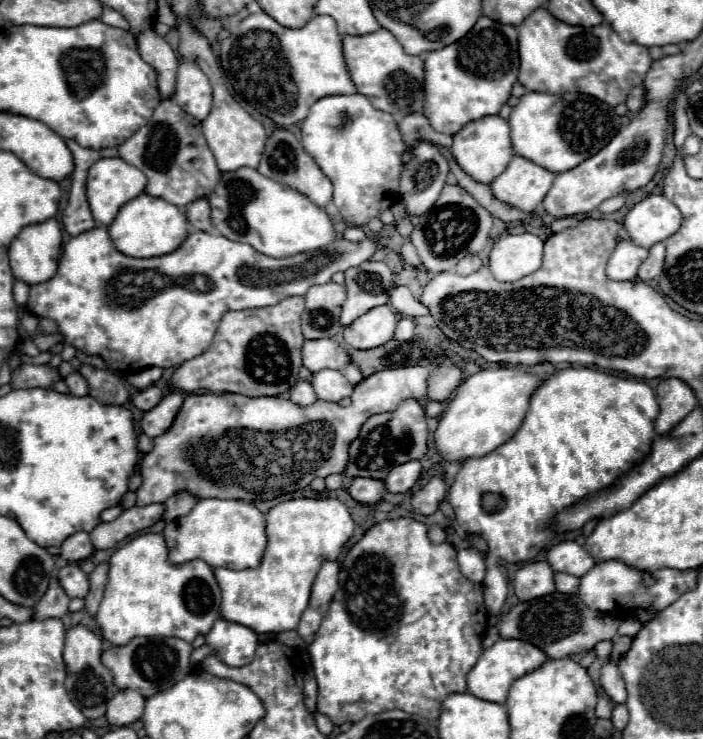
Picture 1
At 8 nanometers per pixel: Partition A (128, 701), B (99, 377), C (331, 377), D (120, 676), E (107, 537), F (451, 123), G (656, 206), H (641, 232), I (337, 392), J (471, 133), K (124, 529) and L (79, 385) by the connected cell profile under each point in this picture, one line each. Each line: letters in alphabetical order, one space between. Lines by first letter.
A
B
C I
D
E K
F
G H
J
L

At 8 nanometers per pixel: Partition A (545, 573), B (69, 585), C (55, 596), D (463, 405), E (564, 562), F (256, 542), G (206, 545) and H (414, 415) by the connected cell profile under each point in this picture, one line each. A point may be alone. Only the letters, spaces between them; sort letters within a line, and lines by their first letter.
A
B
C
D
E
F G
H

